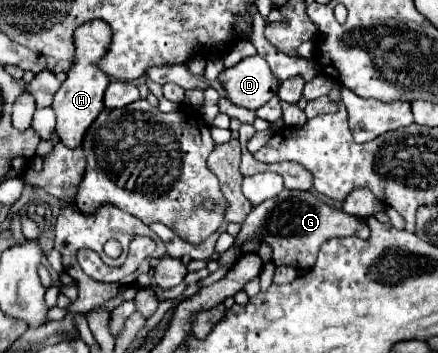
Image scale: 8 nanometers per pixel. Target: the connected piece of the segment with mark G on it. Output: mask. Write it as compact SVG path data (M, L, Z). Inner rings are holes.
M282 190L280 196L264 200L262 204L250 210L246 220L242 222L242 230L236 236L236 246L242 248L244 242L260 240L272 246L272 260L276 266L284 264L284 266L296 266L298 270L308 270L314 266L320 244L334 236L368 238L370 230L366 222L360 222L356 216L350 216L344 210L324 204L312 192Z

